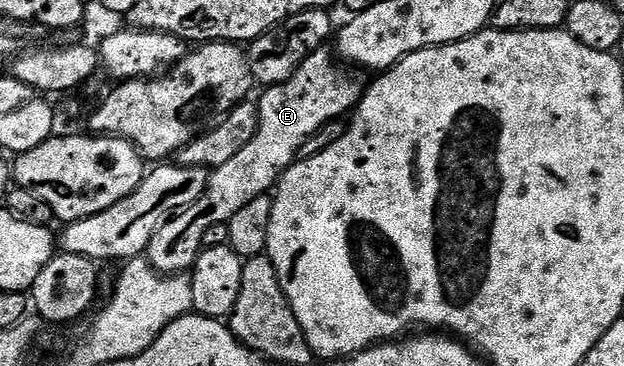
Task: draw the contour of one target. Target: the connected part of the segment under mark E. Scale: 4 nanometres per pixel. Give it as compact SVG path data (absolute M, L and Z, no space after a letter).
M330 49L313 52L293 72L289 81L268 86L257 98L259 127L257 136L221 168L210 171L205 192L193 204L167 219L149 240L145 257L160 274L181 274L190 271L195 257L203 249L201 236L208 228L227 224L237 211L245 208L249 200L257 200L262 194L270 195L278 187L279 179L299 156L301 144L312 138L322 126L340 121L350 115L363 99L365 82L358 78L354 69L341 64Z

